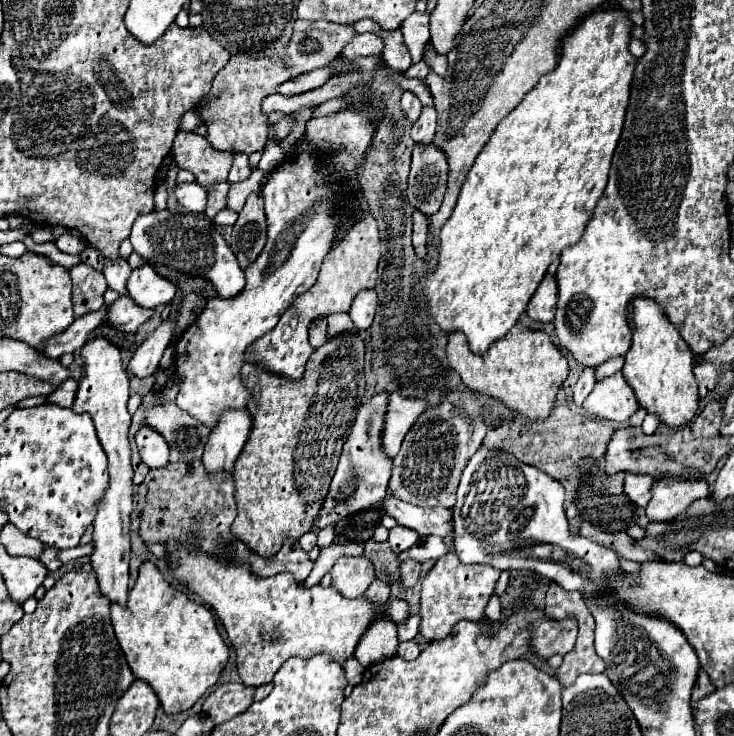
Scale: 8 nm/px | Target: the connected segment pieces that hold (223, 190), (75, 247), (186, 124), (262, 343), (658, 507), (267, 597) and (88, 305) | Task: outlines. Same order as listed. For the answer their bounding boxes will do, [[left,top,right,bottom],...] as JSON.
[[205,183,229,217],[55,231,85,255],[181,109,201,129],[247,213,381,379],[647,477,707,523],[167,541,409,687],[69,263,107,317]]

